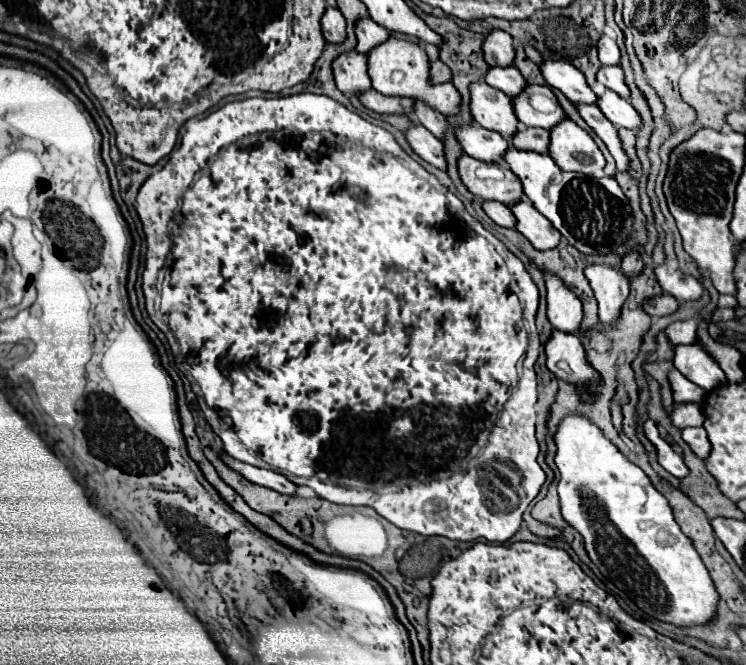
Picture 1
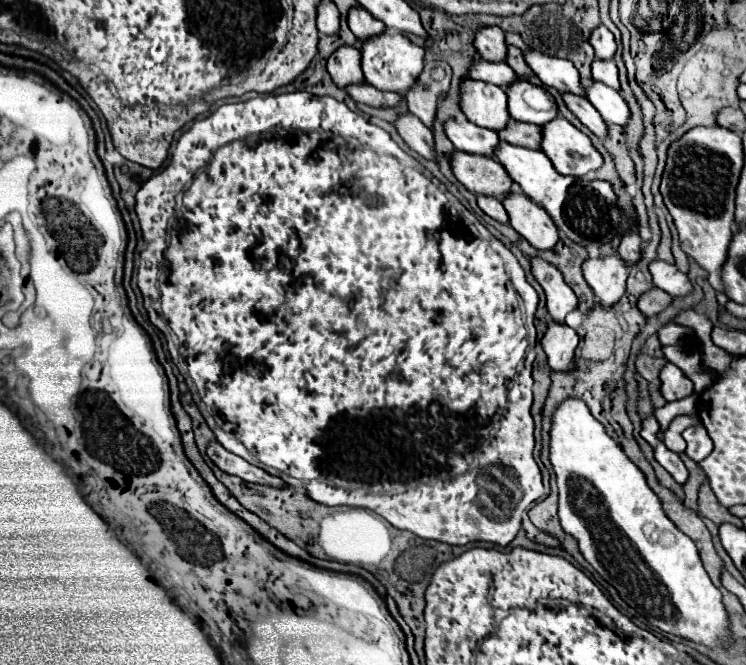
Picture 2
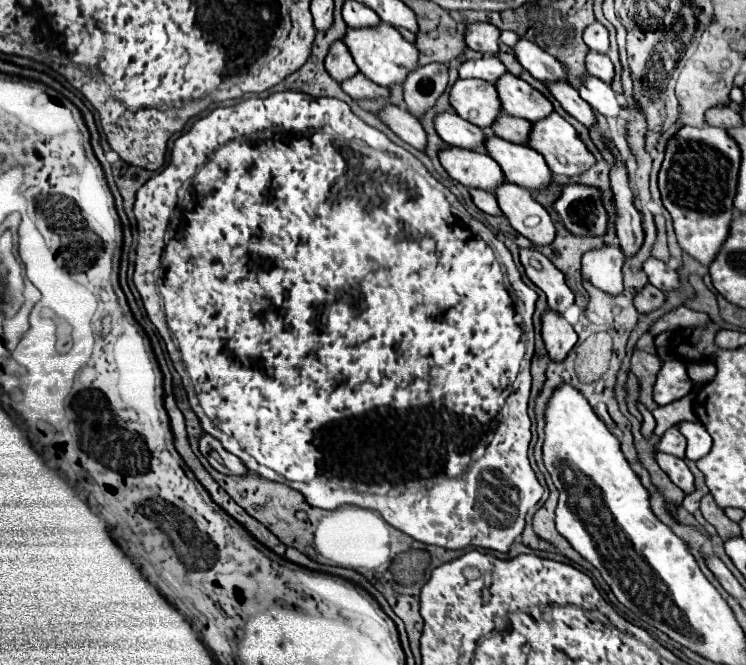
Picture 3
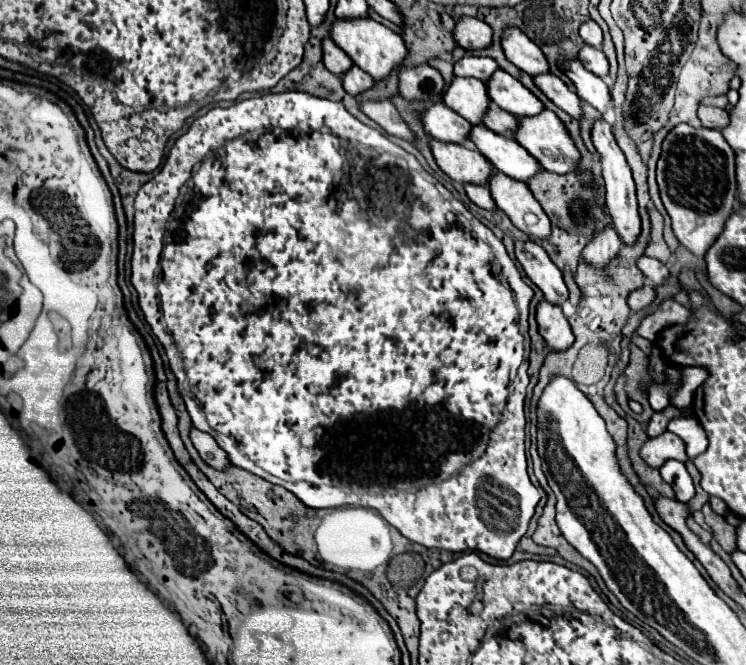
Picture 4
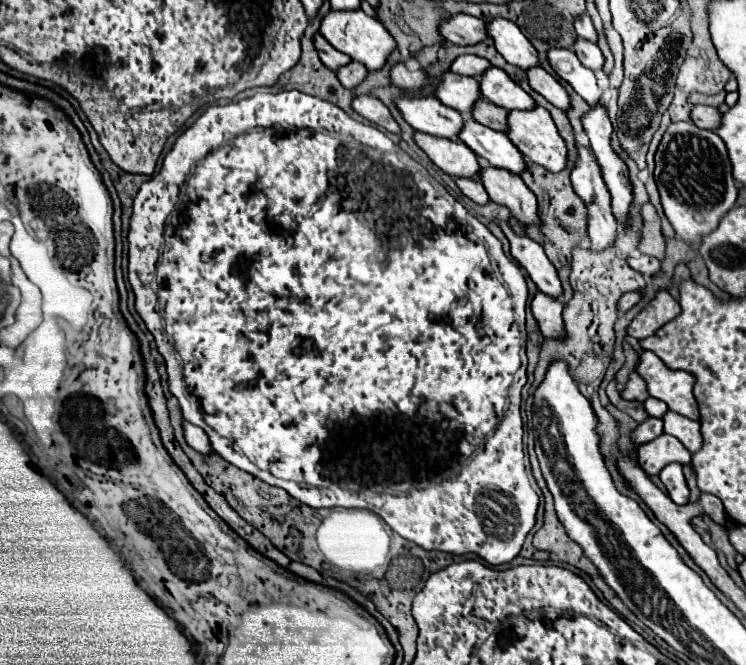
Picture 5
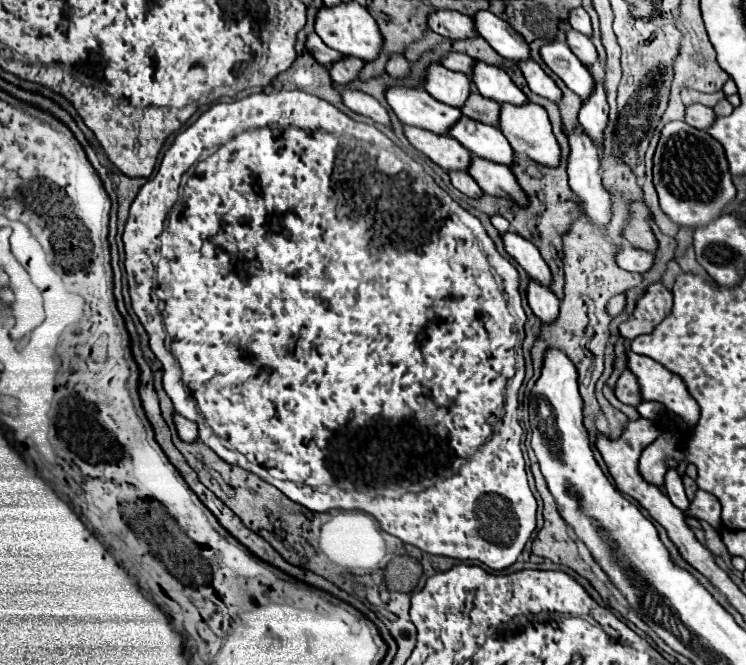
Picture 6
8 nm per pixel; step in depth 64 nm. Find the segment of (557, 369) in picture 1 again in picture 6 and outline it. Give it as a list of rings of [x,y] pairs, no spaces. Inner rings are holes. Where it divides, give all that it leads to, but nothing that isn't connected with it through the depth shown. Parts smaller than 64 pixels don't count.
[[[536,280],[528,282],[526,298],[528,298],[528,304],[530,304],[532,312],[542,322],[552,322],[556,318],[558,308],[560,308],[560,300],[548,288],[544,288],[540,282],[536,282]]]

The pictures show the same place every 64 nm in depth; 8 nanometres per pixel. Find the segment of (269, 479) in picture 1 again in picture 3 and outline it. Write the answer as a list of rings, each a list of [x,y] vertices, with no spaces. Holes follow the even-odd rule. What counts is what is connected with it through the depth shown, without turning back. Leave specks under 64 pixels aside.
[[[202,434],[198,438],[198,448],[200,448],[202,456],[210,462],[210,466],[216,468],[218,472],[222,472],[222,474],[238,474],[238,476],[248,474],[246,466],[234,454],[226,452],[216,438],[212,438],[208,434]]]

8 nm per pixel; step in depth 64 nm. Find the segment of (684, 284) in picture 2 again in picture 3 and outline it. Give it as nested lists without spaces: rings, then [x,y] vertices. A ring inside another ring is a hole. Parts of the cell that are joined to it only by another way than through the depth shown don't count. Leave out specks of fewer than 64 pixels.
[[[648,258],[642,264],[642,270],[646,272],[646,276],[648,276],[648,280],[650,280],[652,286],[656,286],[660,290],[678,288],[678,274],[666,262],[656,260],[656,258]]]

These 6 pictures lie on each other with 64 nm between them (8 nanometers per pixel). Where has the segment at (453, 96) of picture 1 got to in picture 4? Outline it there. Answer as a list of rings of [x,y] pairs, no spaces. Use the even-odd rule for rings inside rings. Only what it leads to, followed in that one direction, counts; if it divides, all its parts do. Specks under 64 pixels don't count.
[[[336,18],[332,22],[332,28],[328,30],[328,34],[352,58],[354,64],[358,64],[374,80],[386,78],[390,74],[390,70],[394,70],[398,66],[398,62],[402,62],[406,58],[406,52],[408,52],[404,48],[404,40],[400,38],[400,34],[396,34],[388,26],[384,26],[372,18],[352,18],[352,20]]]

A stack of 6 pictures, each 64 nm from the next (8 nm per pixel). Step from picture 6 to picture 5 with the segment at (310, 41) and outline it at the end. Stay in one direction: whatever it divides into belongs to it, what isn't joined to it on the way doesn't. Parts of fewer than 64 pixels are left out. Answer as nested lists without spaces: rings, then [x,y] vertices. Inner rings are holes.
[[[320,34],[314,36],[314,44],[316,44],[316,50],[318,50],[318,56],[320,56],[322,64],[328,66],[330,70],[338,70],[340,66],[350,62],[350,56],[346,56],[342,52],[338,52],[336,48],[332,48]]]

